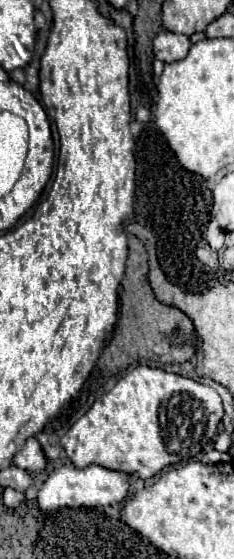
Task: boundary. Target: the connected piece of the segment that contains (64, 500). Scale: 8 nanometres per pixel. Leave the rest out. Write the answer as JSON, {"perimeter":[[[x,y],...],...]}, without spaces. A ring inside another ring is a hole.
{"perimeter":[[[61,466],[55,468],[45,484],[39,490],[37,502],[41,510],[57,510],[57,508],[95,508],[95,506],[115,506],[121,504],[127,498],[129,492],[129,472],[109,470],[103,466],[87,466],[87,468],[75,468],[75,466]]]}

